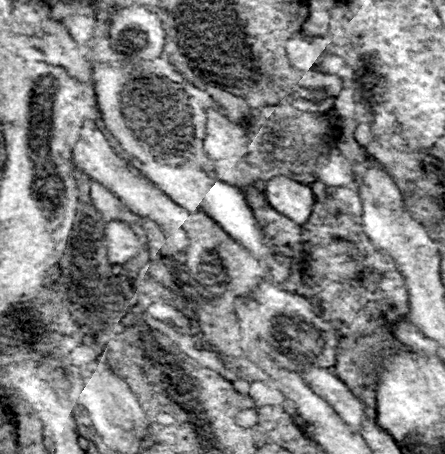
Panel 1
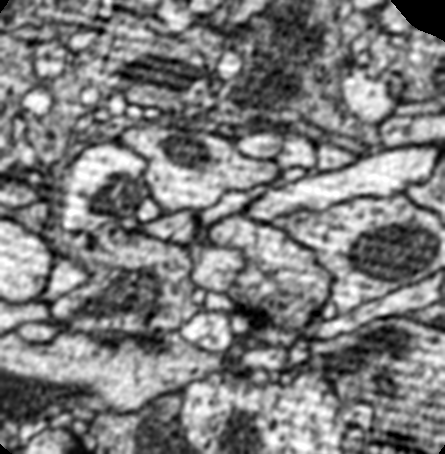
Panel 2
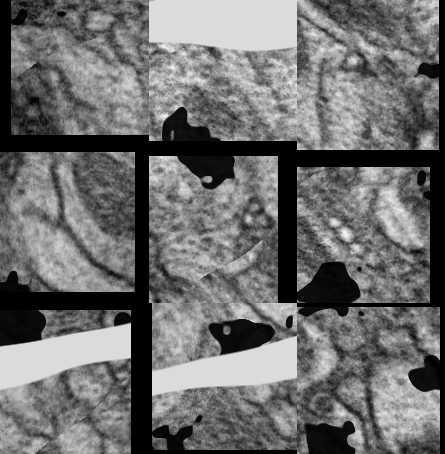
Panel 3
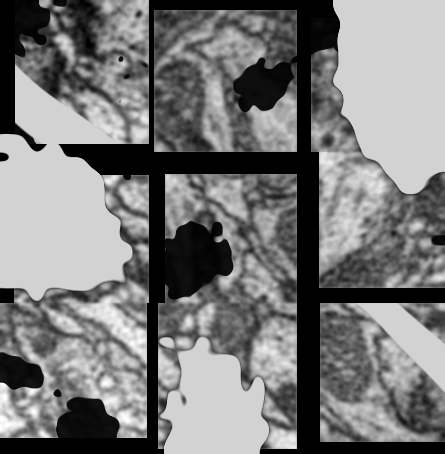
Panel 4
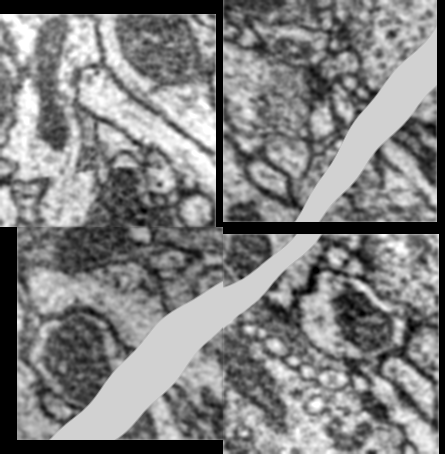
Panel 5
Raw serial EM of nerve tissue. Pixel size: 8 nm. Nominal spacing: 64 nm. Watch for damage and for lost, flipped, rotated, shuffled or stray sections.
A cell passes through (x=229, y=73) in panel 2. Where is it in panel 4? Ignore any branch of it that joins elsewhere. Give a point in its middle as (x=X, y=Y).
(x=254, y=23)

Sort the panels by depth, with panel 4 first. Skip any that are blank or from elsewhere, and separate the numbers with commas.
4, 1, 5, 3, 2

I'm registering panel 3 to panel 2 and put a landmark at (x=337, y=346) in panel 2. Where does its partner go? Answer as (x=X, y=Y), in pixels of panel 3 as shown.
(x=377, y=34)

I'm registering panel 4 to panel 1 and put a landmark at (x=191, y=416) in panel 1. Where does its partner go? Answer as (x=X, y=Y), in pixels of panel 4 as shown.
(x=52, y=378)

